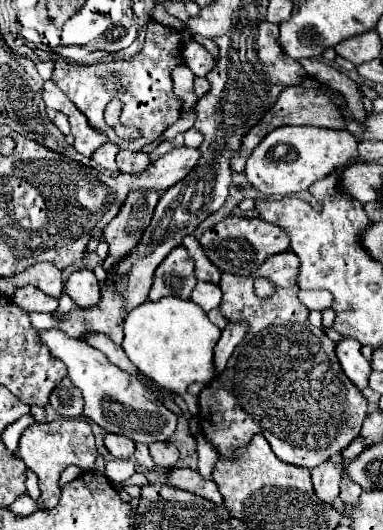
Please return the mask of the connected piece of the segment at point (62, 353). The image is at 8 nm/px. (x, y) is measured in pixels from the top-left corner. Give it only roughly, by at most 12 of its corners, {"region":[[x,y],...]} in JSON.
{"region":[[58,329],[84,417],[136,443],[168,441],[176,415],[138,379]]}

